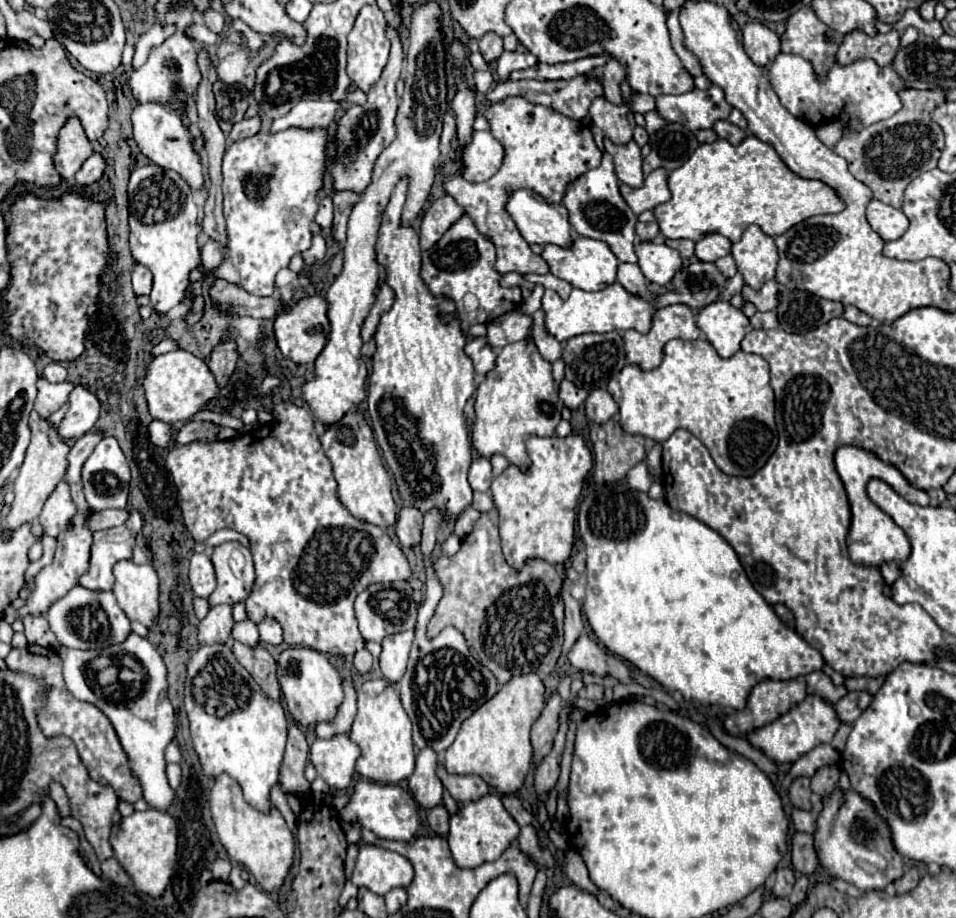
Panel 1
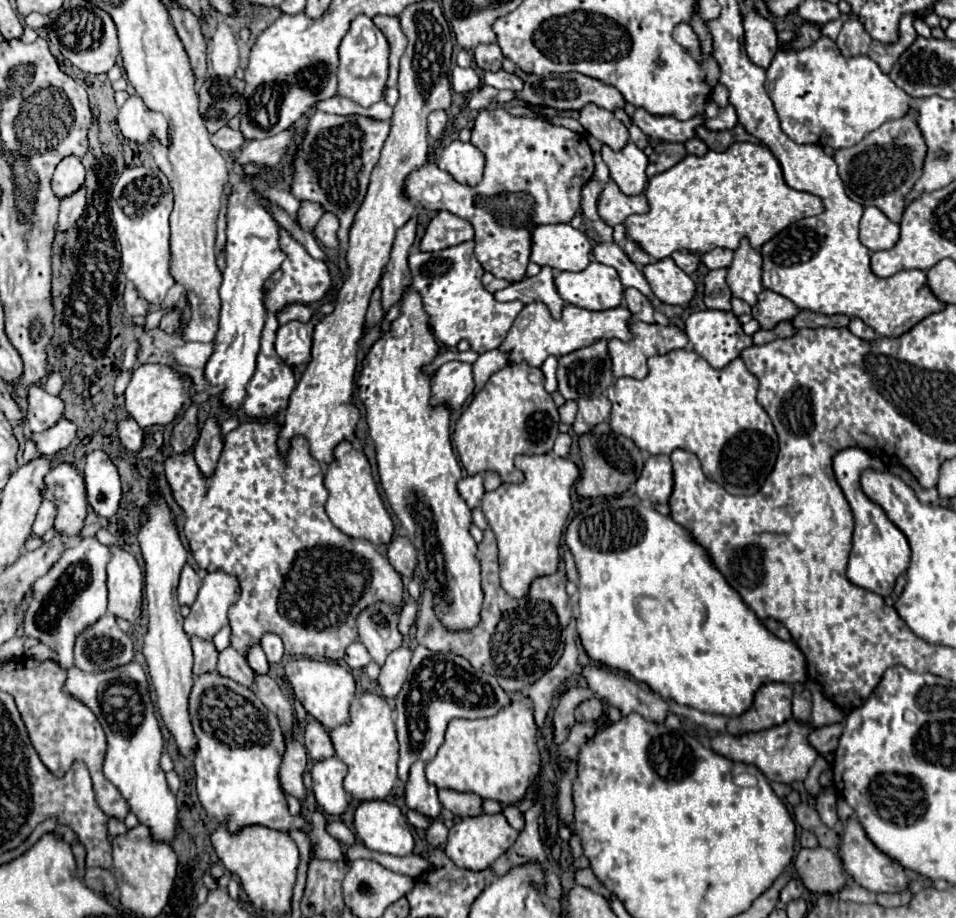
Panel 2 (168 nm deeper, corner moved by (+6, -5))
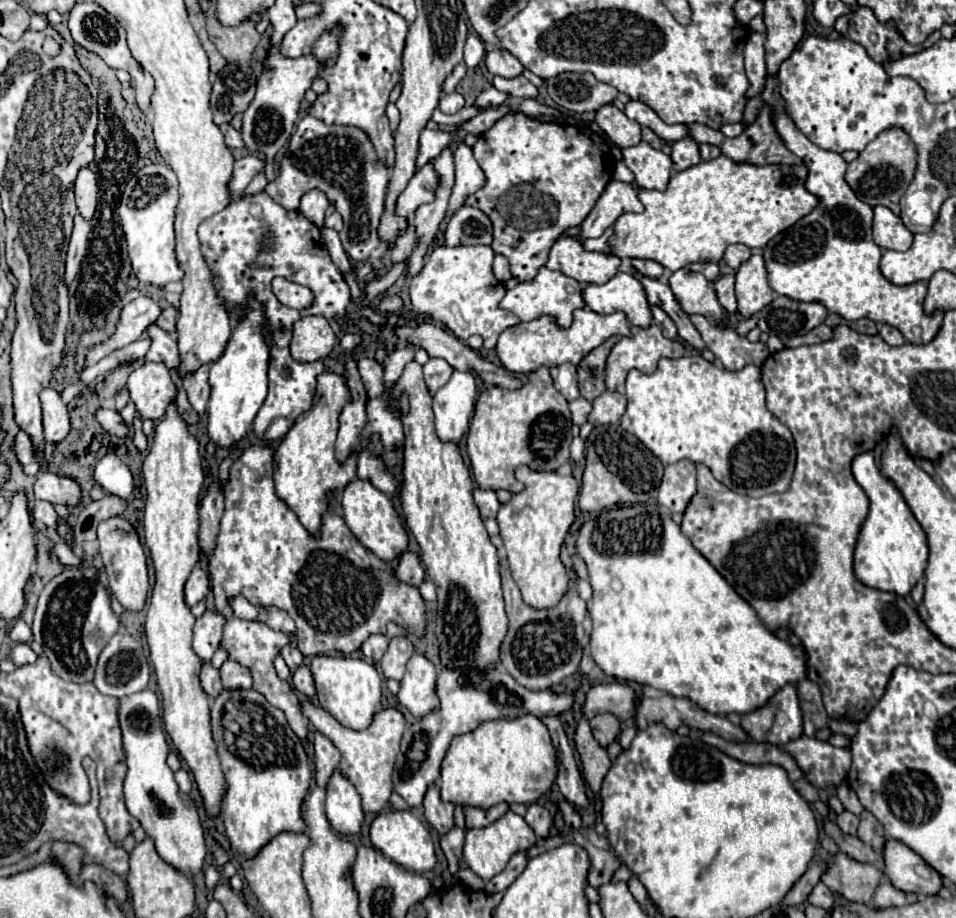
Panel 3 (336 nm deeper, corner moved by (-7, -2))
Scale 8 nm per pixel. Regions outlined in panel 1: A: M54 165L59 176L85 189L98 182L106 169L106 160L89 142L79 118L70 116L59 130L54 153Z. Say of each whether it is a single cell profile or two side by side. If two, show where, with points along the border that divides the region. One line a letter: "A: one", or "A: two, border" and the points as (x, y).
A: two, border (95, 149), (76, 171), (73, 180)

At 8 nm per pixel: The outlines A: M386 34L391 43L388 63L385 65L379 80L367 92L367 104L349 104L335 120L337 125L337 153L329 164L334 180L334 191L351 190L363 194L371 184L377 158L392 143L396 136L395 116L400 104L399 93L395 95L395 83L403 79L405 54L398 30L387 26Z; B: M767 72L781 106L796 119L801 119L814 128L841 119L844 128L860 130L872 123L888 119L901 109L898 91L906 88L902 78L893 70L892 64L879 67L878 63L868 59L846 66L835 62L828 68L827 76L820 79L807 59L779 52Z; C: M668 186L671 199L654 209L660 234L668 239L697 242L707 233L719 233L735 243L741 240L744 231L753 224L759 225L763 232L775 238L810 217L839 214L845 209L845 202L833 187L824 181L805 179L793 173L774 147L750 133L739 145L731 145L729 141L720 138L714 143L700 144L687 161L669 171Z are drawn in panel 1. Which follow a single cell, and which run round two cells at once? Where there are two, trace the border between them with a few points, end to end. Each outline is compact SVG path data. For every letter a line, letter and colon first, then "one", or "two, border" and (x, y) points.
A: one
B: one
C: one

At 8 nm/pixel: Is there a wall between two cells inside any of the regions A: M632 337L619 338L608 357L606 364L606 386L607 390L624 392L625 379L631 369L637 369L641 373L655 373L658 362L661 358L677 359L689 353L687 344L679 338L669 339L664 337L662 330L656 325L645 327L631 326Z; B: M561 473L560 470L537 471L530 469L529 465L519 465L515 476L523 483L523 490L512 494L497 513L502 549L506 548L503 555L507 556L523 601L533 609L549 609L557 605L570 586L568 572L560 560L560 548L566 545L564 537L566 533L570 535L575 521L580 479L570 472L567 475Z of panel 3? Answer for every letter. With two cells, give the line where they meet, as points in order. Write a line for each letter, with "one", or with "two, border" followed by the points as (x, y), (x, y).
A: one
B: one

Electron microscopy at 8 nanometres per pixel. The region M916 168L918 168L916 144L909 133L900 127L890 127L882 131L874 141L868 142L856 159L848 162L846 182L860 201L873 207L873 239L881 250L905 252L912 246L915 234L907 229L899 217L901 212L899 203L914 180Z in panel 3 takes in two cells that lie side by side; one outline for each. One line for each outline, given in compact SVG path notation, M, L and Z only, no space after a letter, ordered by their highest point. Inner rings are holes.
M890 127L877 135L874 141L869 141L856 159L848 162L845 179L860 201L873 208L882 205L900 216L899 203L914 180L916 168L918 168L916 144L905 129Z
M882 205L874 206L873 239L881 250L905 252L910 249L914 233L907 229L902 219Z

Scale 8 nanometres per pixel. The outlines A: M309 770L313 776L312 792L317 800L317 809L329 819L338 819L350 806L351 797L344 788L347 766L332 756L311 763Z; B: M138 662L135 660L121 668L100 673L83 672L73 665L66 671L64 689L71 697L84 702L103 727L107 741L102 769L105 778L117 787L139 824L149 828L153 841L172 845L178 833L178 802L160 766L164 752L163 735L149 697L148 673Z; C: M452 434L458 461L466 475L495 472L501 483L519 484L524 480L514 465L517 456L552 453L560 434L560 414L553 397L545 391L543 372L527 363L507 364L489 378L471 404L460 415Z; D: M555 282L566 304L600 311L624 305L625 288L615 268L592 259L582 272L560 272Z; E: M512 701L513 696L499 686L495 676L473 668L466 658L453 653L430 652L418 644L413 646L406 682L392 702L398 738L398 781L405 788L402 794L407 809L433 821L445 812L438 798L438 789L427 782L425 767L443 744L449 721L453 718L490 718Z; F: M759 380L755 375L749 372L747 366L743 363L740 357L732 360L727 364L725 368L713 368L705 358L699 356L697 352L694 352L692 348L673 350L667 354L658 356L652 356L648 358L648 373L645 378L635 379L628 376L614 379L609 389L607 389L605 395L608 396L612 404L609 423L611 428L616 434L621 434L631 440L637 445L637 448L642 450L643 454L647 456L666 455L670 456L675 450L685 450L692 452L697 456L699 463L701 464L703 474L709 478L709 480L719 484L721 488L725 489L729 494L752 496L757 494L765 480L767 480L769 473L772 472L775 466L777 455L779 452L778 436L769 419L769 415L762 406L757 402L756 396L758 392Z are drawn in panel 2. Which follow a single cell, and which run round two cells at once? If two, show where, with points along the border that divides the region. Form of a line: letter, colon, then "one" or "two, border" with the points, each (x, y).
A: one
B: one
C: one
D: one
E: two, border (425, 765), (417, 760), (409, 768), (408, 776), (402, 784)
F: one

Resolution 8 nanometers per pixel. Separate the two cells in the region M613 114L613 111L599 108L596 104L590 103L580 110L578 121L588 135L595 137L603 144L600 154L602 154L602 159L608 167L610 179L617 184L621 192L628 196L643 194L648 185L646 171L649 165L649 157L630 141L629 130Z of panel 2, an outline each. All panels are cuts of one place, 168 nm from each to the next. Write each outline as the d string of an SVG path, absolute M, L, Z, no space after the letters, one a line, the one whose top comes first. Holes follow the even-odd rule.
M587 104L578 117L586 133L595 137L601 144L609 146L612 150L622 150L630 141L629 130L620 122L613 111L599 108L596 104Z
M628 141L622 150L612 150L607 145L600 151L608 167L610 179L617 184L623 194L635 196L645 193L648 185L649 157L637 145Z

